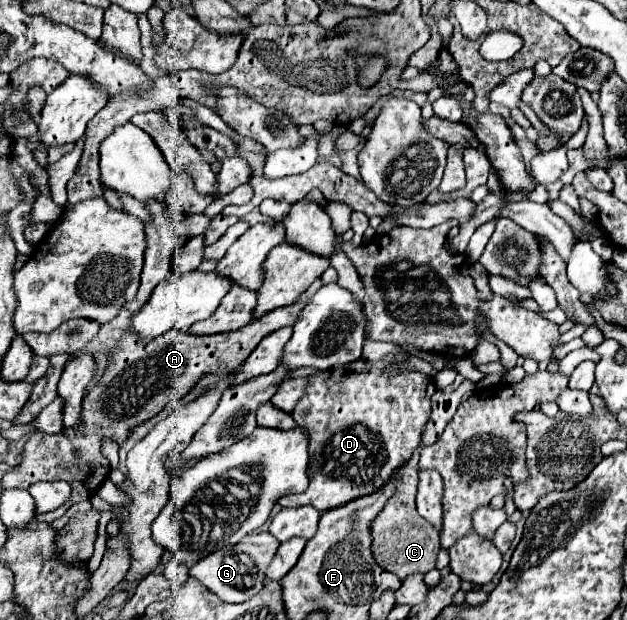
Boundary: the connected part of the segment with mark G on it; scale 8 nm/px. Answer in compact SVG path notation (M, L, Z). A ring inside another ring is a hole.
M270 531L250 533L240 543L230 545L226 549L218 549L216 553L210 553L210 557L204 557L202 561L198 561L190 569L190 575L196 577L200 583L204 583L224 603L244 603L262 589L266 579L266 569L274 559L278 547L280 547L280 541Z

